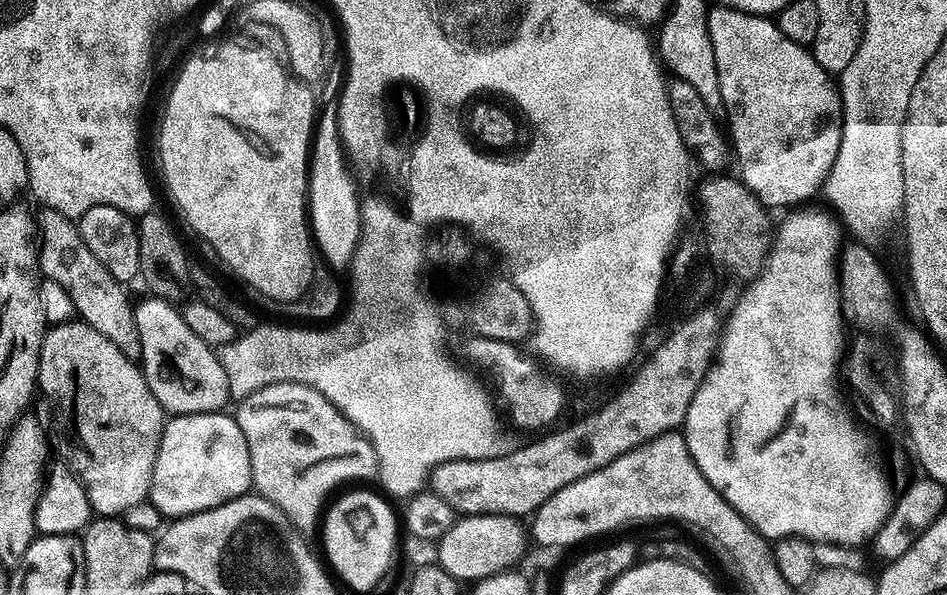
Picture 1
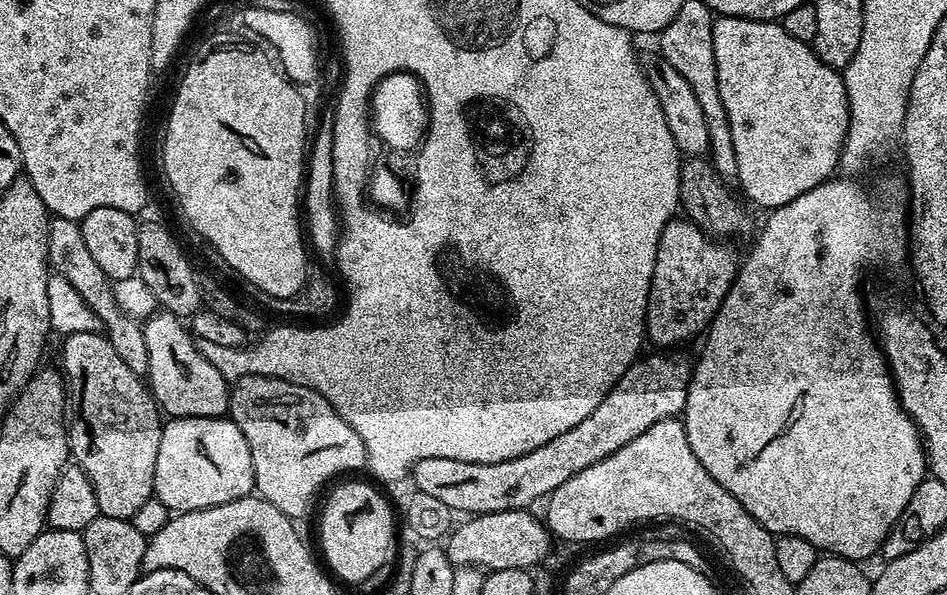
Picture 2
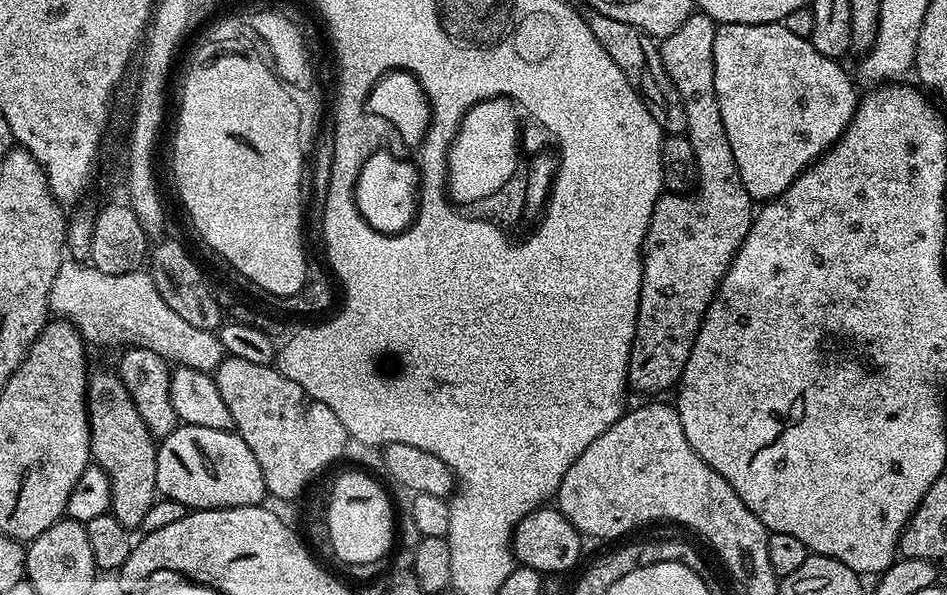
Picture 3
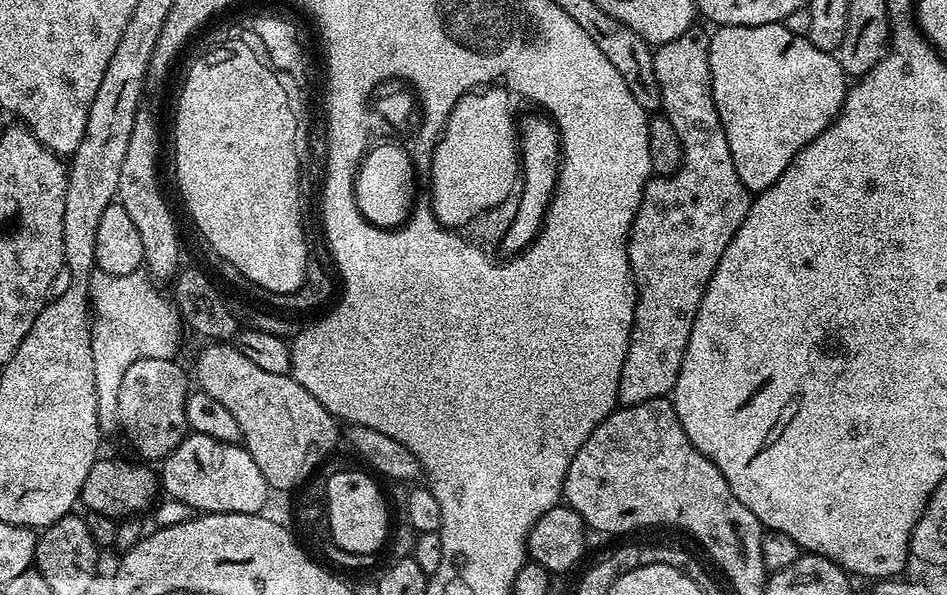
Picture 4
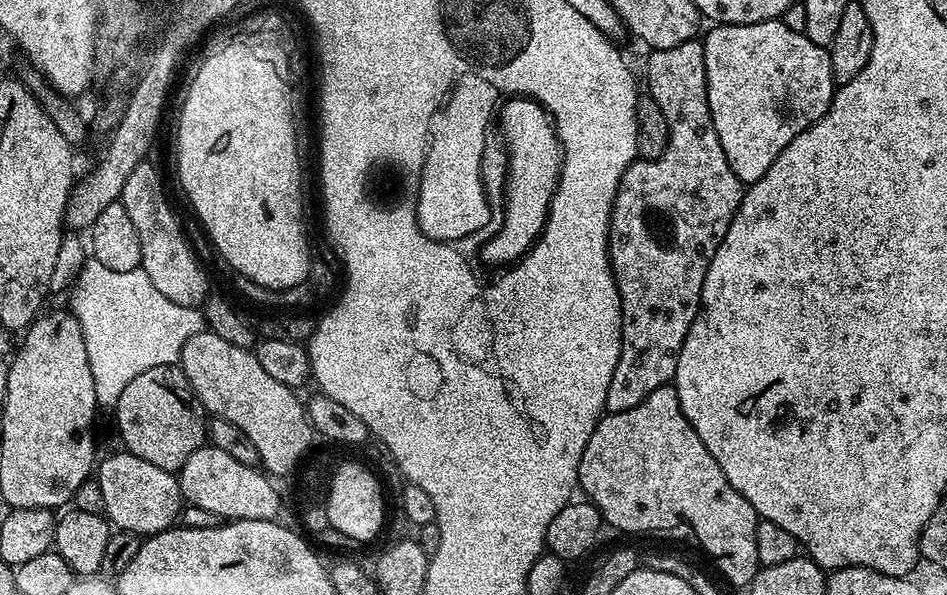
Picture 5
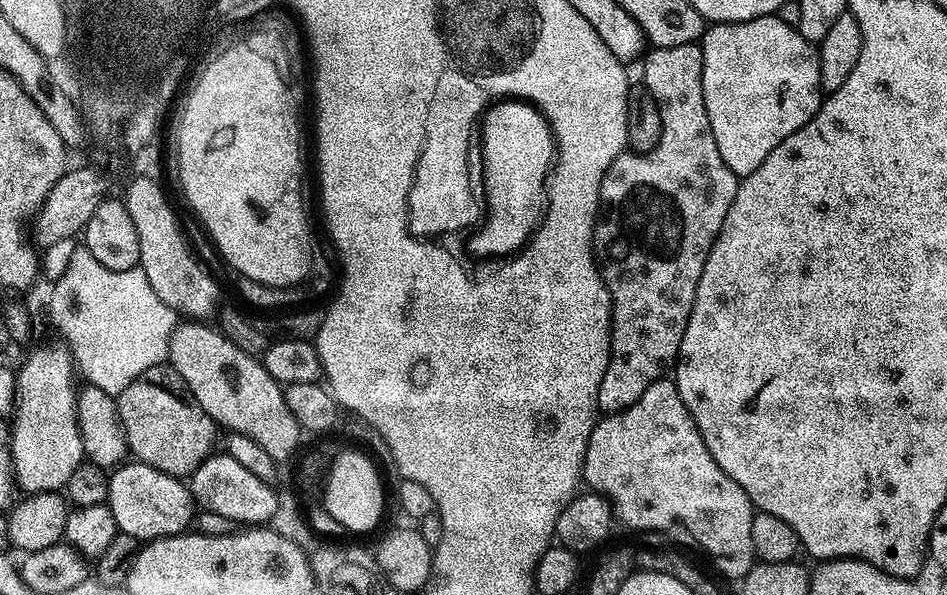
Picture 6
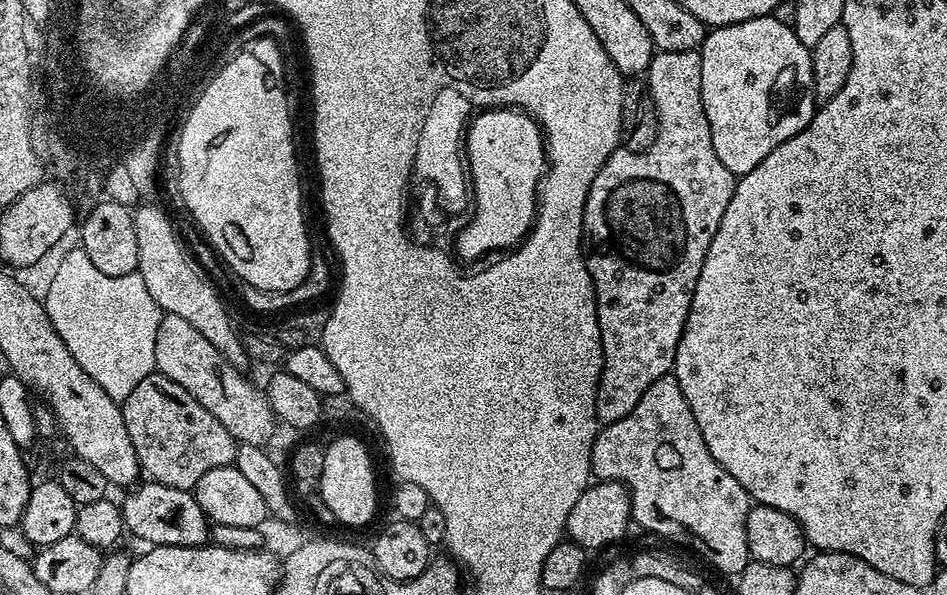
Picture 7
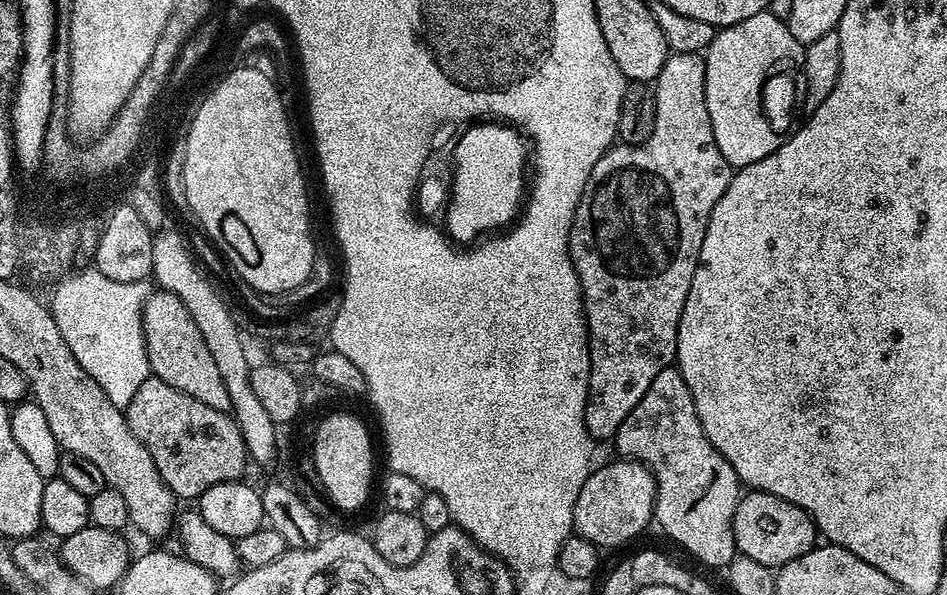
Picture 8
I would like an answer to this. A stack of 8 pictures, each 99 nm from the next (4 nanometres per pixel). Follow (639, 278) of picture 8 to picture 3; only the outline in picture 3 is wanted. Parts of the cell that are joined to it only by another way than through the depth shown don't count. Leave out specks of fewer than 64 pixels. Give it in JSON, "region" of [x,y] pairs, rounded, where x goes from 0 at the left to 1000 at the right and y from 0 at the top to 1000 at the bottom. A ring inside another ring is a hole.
{"region":[[[735,17],[724,30],[724,37],[720,37],[720,44],[716,44],[716,50],[712,50],[712,57],[700,62],[695,74],[699,111],[703,111],[703,124],[707,124],[707,138],[716,151],[724,185],[724,227],[731,240],[737,297],[733,323],[739,329],[698,326],[691,346],[680,412],[676,415],[678,487],[662,635],[662,644],[666,650],[668,645],[676,659],[701,659],[704,652],[713,654],[717,647],[724,602],[729,602],[735,558],[743,538],[743,523],[748,519],[748,511],[760,481],[760,471],[767,461],[775,427],[784,413],[796,368],[796,338],[788,313],[784,313],[784,299],[775,272],[775,252],[771,252],[767,212],[762,212],[762,185],[758,185],[758,165],[754,151],[754,64],[757,45],[755,34]]]}

